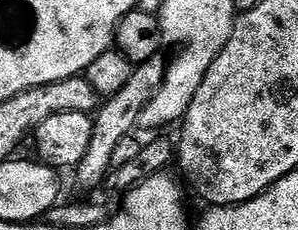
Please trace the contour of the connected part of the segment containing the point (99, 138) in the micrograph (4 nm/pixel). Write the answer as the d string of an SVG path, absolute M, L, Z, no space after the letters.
M162 54L153 56L149 61L138 64L132 70L129 82L117 93L106 96L99 110L94 112L93 118L95 125L93 127L93 137L89 141L89 149L85 152L85 157L81 157L78 167L74 168L73 175L79 182L79 187L83 191L91 191L94 187L103 187L105 180L113 170L111 158L121 141L132 138L133 132L139 127L139 118L149 105L149 101L154 97L163 79L167 75L169 66L168 60Z

